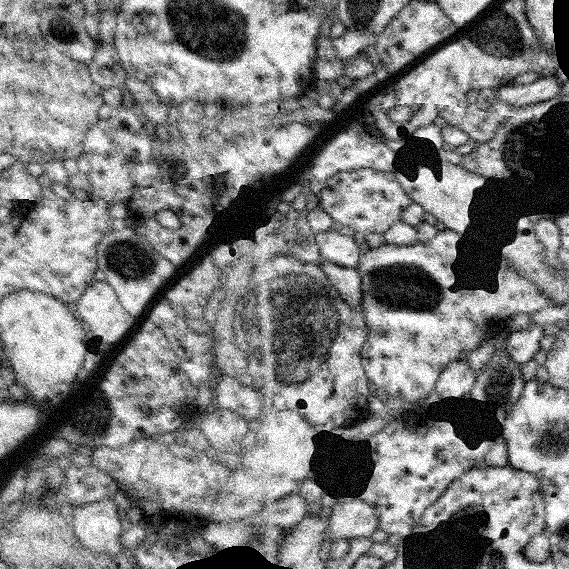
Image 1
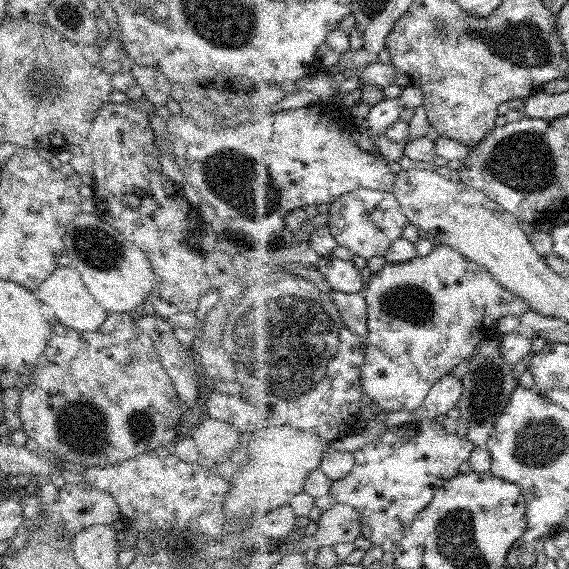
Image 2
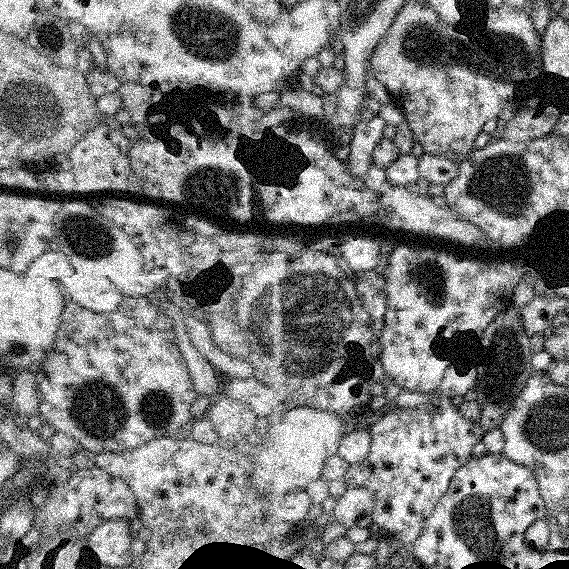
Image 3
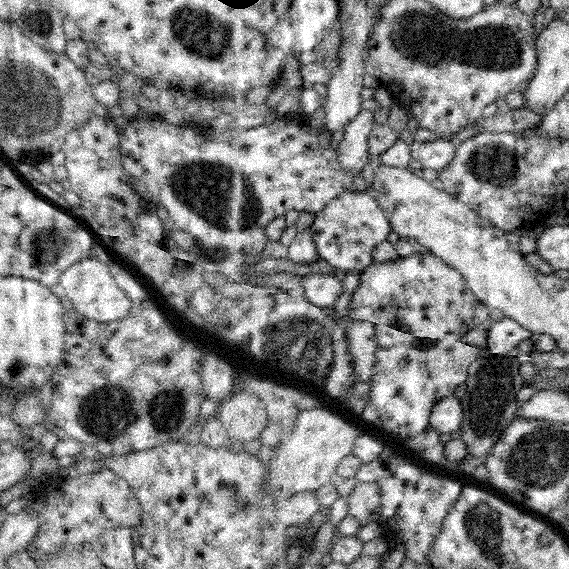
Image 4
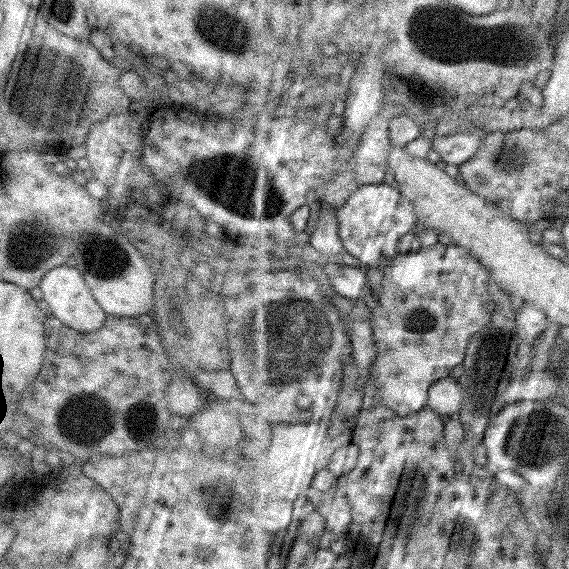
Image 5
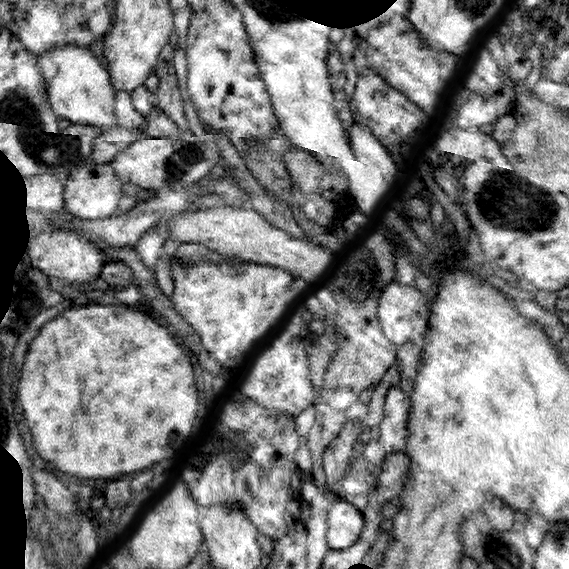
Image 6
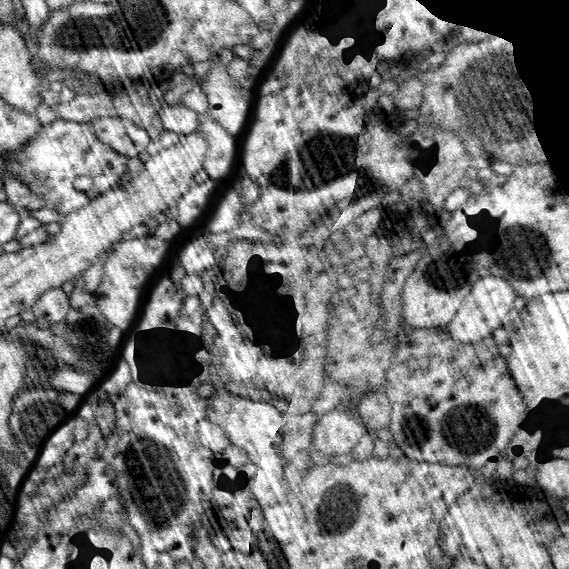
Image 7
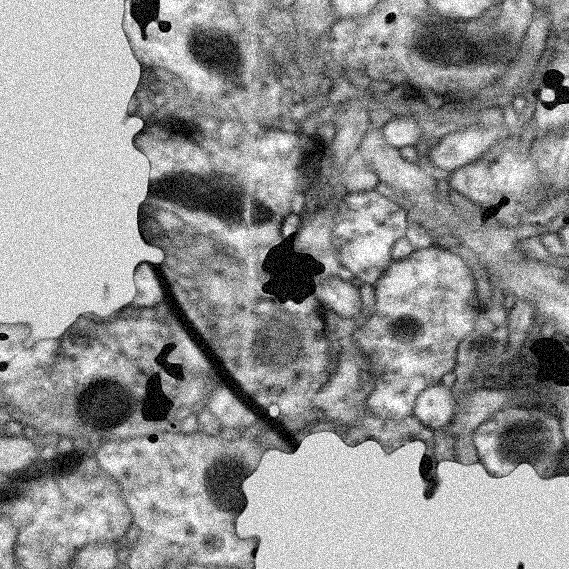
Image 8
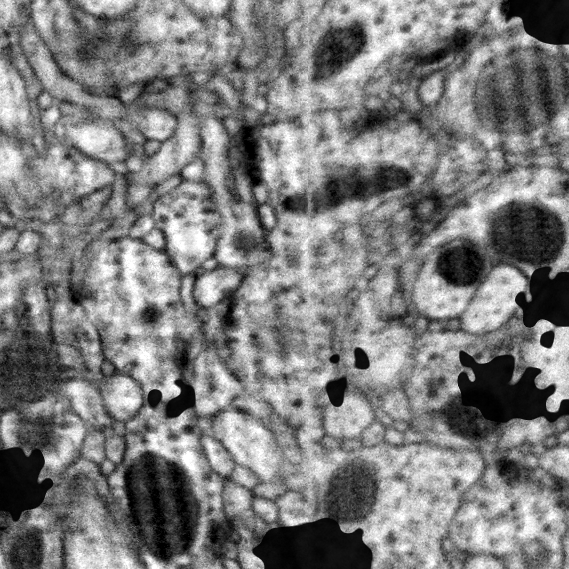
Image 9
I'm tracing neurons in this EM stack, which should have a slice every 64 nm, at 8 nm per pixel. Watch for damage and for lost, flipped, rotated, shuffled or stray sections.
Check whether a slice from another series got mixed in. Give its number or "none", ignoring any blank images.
6

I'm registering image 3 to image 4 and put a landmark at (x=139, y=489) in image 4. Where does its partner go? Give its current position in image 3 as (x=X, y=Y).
(x=133, y=483)

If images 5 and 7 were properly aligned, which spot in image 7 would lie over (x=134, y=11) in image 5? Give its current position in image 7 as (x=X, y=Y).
(x=408, y=14)

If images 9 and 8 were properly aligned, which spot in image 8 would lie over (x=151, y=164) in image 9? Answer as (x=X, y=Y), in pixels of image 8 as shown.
(x=409, y=171)

